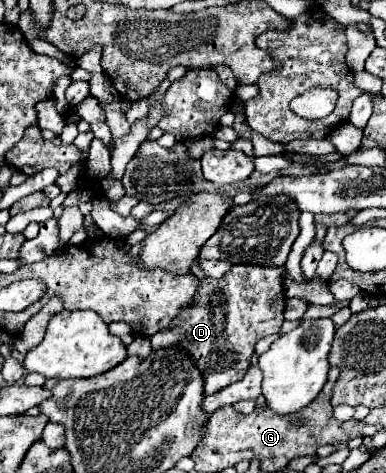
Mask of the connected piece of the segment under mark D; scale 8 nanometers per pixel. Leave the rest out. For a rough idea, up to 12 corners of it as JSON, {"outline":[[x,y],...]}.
{"outline":[[233,265],[151,337],[205,393],[241,381],[283,323],[281,269]]}

